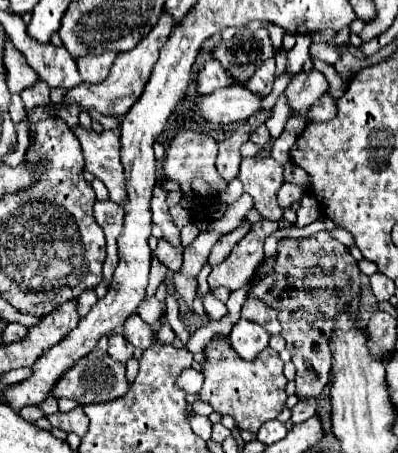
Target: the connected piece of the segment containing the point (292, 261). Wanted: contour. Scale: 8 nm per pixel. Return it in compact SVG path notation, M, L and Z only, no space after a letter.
M321 231L317 235L305 237L305 239L285 239L277 247L277 261L275 261L275 271L261 279L251 291L249 297L263 299L269 307L275 307L279 313L279 323L283 327L281 335L287 341L287 351L293 357L293 365L297 367L297 397L307 399L307 397L319 397L325 385L329 383L331 375L331 349L329 349L329 339L333 335L333 319L341 309L347 309L353 301L359 299L361 295L361 281L359 281L359 267L357 261L349 255L347 247L333 239L329 231Z

